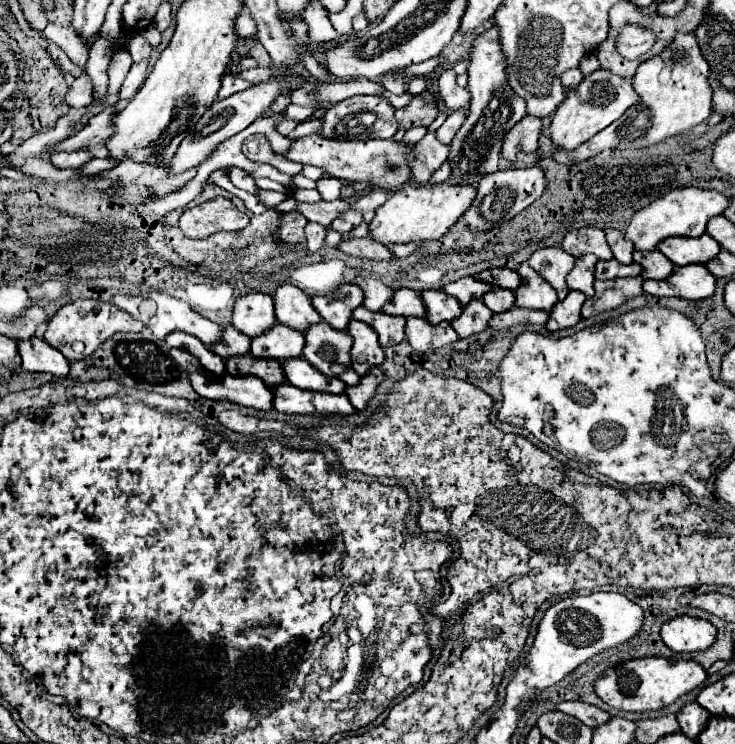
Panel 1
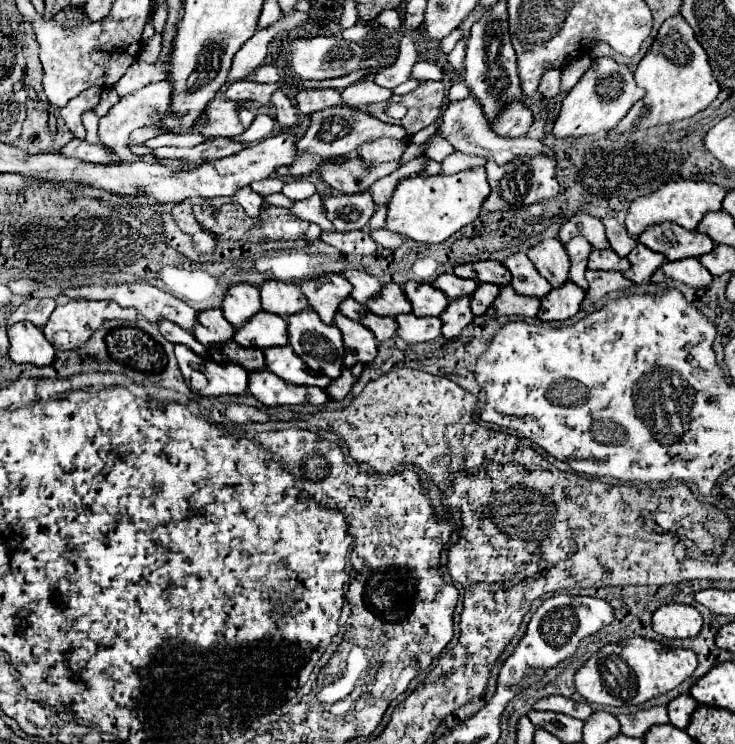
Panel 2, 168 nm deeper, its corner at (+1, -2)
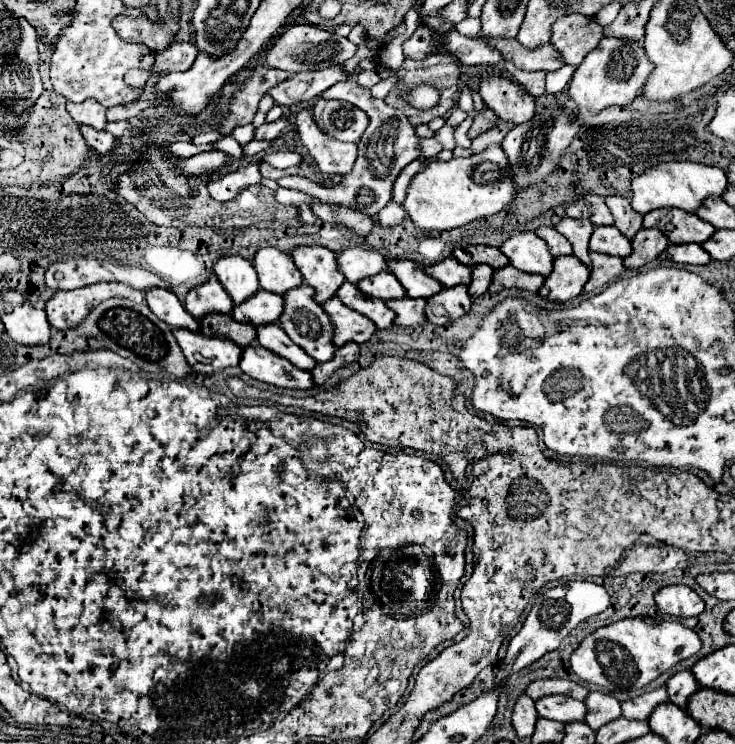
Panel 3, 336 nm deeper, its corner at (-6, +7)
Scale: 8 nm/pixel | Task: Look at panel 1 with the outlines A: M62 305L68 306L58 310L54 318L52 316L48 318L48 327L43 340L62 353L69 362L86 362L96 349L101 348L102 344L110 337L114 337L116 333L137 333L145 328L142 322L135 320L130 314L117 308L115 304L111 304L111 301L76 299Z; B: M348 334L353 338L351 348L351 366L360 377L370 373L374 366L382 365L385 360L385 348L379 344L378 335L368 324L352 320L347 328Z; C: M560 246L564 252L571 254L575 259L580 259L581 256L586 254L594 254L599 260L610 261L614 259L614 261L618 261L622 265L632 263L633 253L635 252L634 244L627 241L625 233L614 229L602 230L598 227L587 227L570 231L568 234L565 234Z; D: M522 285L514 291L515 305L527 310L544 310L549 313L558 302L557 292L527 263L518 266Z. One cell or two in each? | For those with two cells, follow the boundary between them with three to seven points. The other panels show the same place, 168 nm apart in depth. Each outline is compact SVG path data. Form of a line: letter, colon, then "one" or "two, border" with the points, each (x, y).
A: one
B: one
C: two, border (605, 230), (604, 235), (613, 258)
D: one

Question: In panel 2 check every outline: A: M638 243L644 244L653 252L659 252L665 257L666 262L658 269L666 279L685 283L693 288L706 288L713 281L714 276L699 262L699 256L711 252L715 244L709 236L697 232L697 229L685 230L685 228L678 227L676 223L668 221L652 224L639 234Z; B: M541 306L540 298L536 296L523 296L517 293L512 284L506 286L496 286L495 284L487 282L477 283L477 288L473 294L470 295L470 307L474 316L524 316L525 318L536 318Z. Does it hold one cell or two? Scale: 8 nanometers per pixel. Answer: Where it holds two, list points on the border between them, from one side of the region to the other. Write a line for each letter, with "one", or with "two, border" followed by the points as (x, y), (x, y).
A: two, border (698, 259), (690, 256), (666, 261)
B: two, border (500, 287), (485, 311), (486, 313)

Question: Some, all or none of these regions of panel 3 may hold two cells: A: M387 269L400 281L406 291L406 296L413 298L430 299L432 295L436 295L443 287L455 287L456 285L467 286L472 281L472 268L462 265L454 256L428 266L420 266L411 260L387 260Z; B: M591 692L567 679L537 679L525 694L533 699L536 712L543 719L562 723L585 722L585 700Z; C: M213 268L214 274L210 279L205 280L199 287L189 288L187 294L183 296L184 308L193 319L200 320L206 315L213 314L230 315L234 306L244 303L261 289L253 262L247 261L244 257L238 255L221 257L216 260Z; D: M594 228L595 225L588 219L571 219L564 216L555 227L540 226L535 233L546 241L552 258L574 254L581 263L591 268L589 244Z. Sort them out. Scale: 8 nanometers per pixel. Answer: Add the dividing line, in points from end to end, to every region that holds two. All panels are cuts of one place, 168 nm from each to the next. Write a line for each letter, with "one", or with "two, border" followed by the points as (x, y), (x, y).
A: two, border (423, 266), (422, 269), (443, 286)
B: two, border (535, 702), (548, 694), (567, 694), (584, 702)
C: two, border (214, 273), (224, 289), (234, 305)
D: two, border (555, 227), (571, 245), (573, 253)

